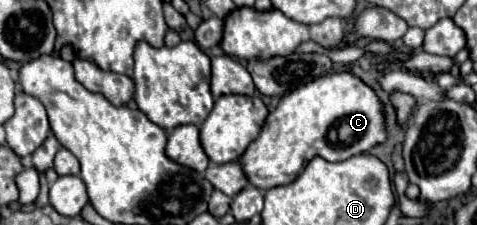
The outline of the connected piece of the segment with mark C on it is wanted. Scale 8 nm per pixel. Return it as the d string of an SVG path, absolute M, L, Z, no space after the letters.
M349 72L325 74L293 92L285 94L277 108L267 114L259 136L239 156L247 182L259 190L291 184L305 164L321 156L329 162L341 162L363 154L385 140L383 106L375 92Z

